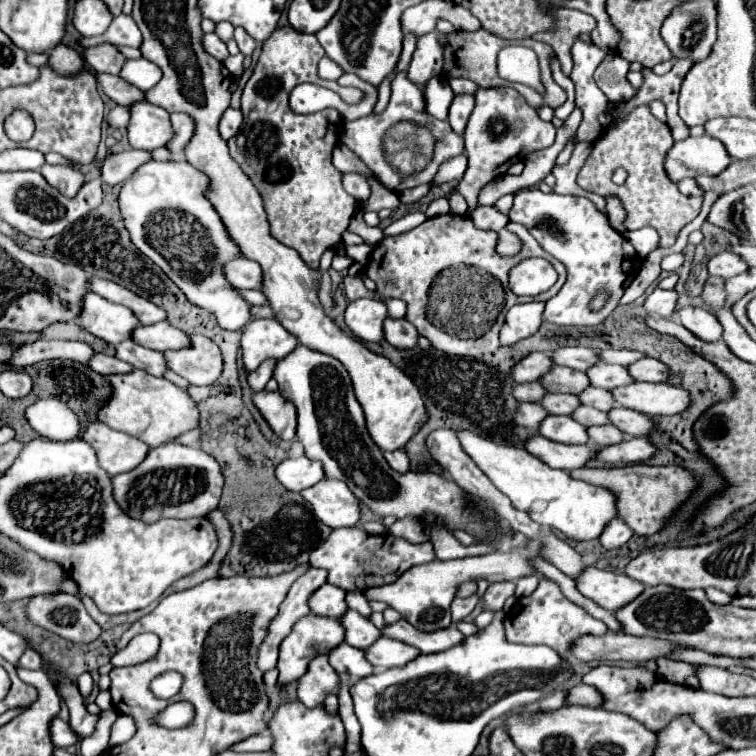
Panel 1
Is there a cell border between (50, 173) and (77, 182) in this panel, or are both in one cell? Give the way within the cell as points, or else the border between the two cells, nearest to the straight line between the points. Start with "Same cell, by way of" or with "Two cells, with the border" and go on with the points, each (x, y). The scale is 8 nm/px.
Same cell, by way of (64, 174)

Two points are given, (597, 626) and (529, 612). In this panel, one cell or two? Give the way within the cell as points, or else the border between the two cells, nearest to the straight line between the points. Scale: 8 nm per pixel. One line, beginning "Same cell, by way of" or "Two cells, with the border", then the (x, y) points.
Same cell, by way of (550, 609)

